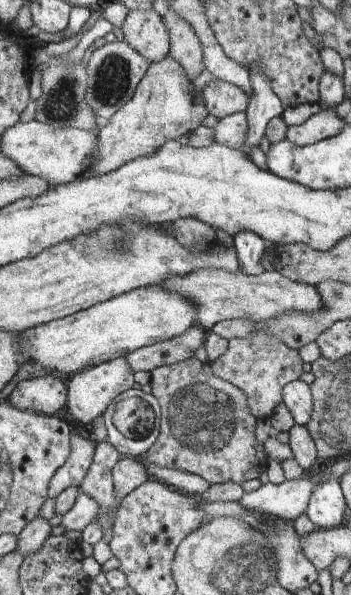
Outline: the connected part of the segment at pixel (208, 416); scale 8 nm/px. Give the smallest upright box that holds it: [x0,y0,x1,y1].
[145,357,266,484]

